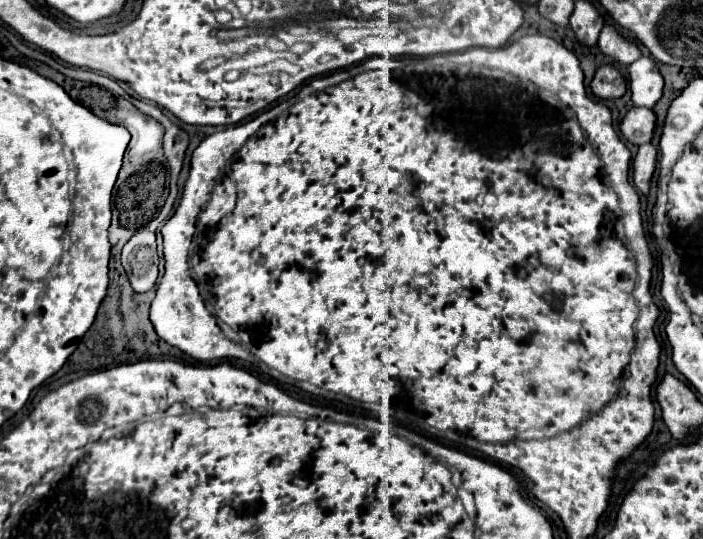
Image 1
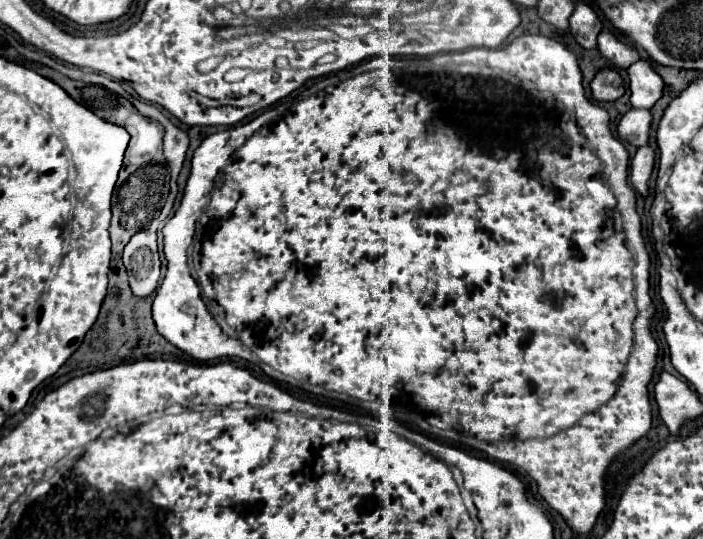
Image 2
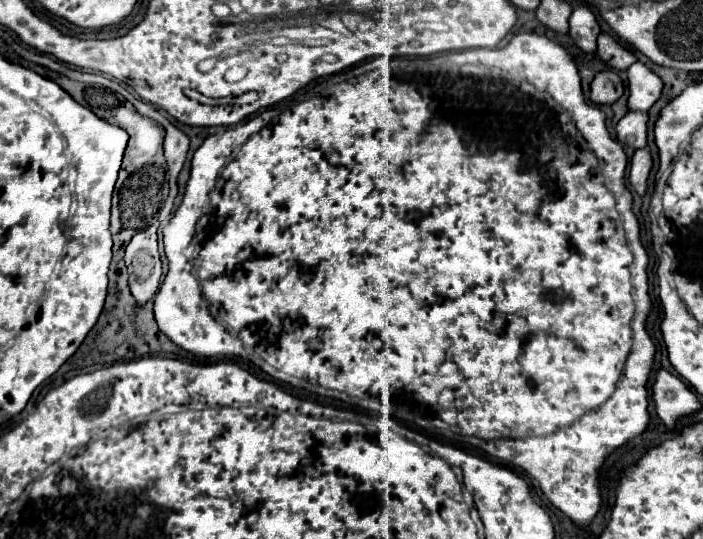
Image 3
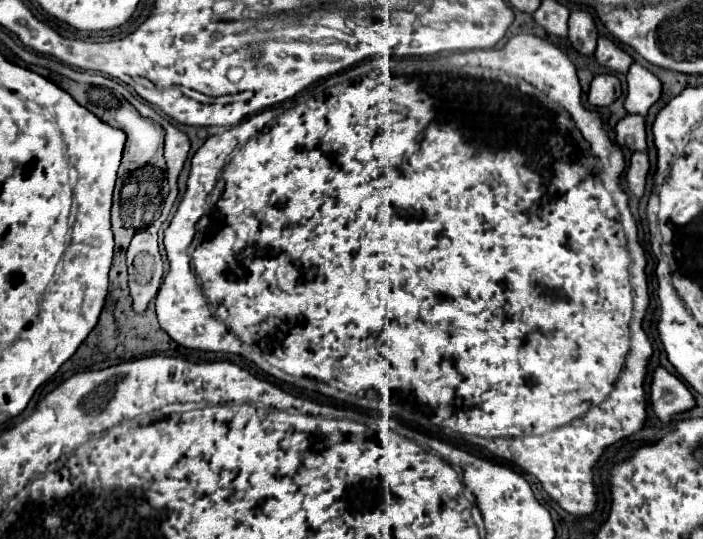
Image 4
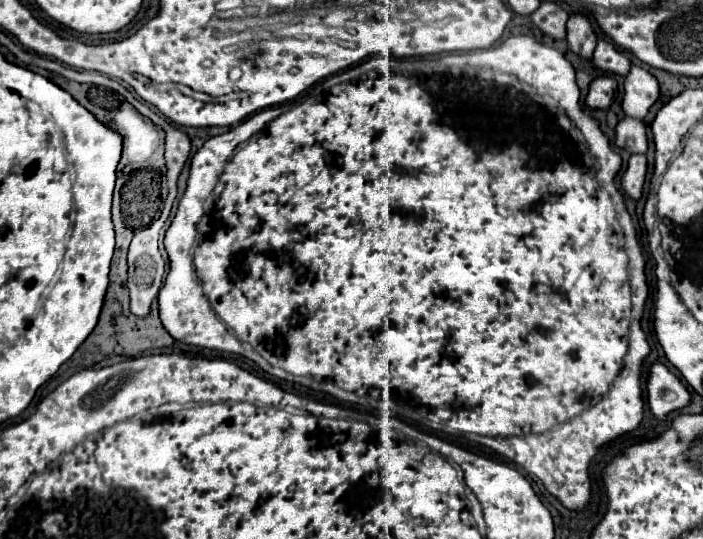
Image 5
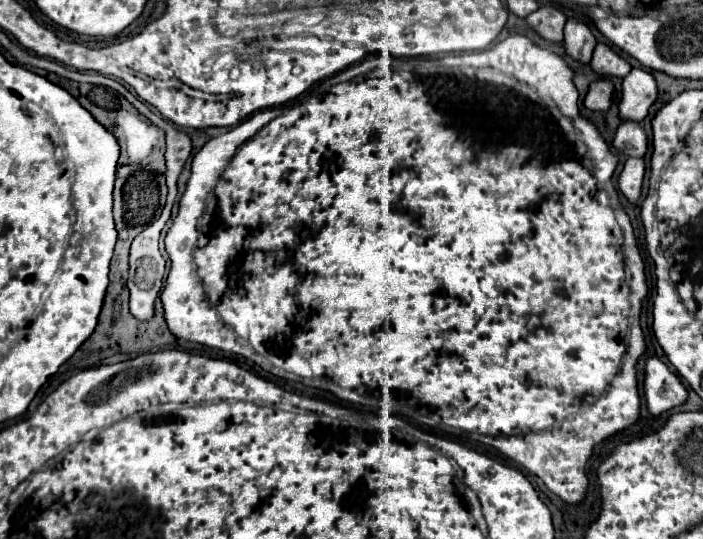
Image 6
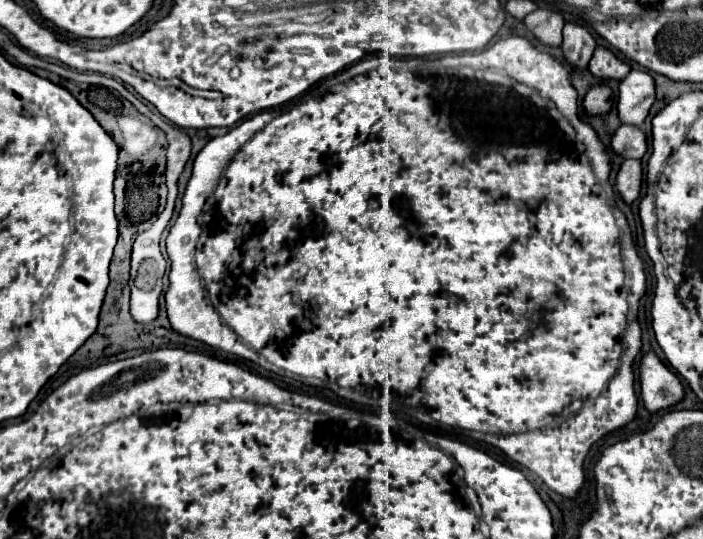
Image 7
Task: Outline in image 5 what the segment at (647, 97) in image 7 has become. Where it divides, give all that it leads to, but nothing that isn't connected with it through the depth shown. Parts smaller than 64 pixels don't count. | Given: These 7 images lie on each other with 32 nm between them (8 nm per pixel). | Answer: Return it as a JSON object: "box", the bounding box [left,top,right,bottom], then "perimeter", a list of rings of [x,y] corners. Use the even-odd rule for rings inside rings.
{"box":[622,66,660,118],"perimeter":[[[640,66],[630,68],[626,82],[624,82],[624,88],[626,88],[626,94],[624,94],[622,110],[626,116],[644,118],[648,114],[650,106],[660,96],[658,80],[648,70],[644,70]]]}

